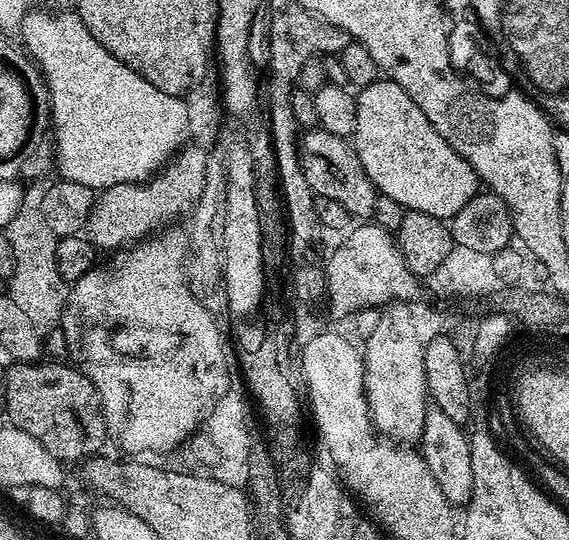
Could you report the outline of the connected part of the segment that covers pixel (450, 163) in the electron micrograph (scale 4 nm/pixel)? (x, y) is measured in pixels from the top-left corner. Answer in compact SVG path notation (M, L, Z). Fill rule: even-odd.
M378 79L371 83L367 88L360 90L356 94L357 114L355 115L355 131L351 138L355 146L359 159L367 171L367 175L372 179L373 184L377 186L378 194L390 196L391 199L401 204L408 211L423 211L432 217L448 219L454 217L456 213L479 191L479 178L477 172L427 123L427 115L415 107L411 95L399 87L399 83L388 79Z

